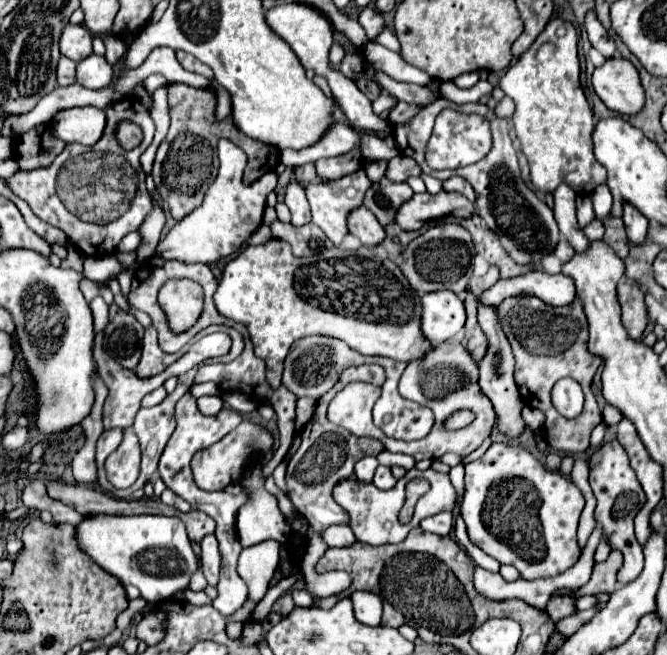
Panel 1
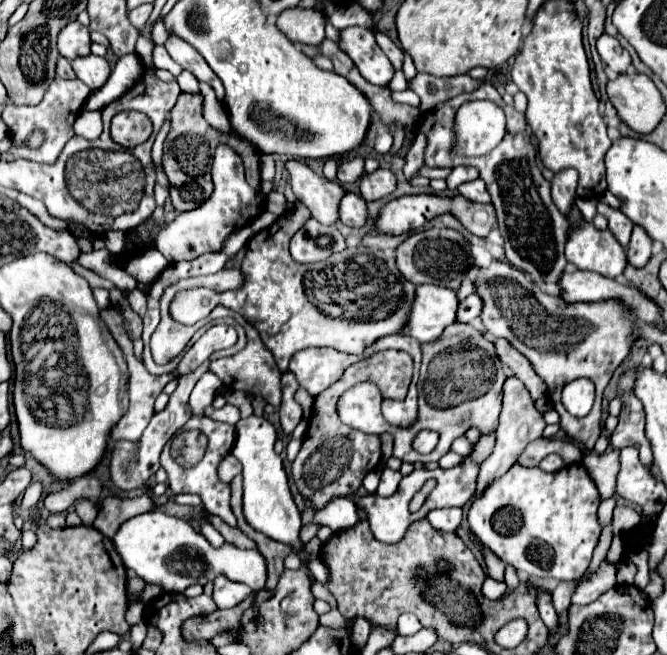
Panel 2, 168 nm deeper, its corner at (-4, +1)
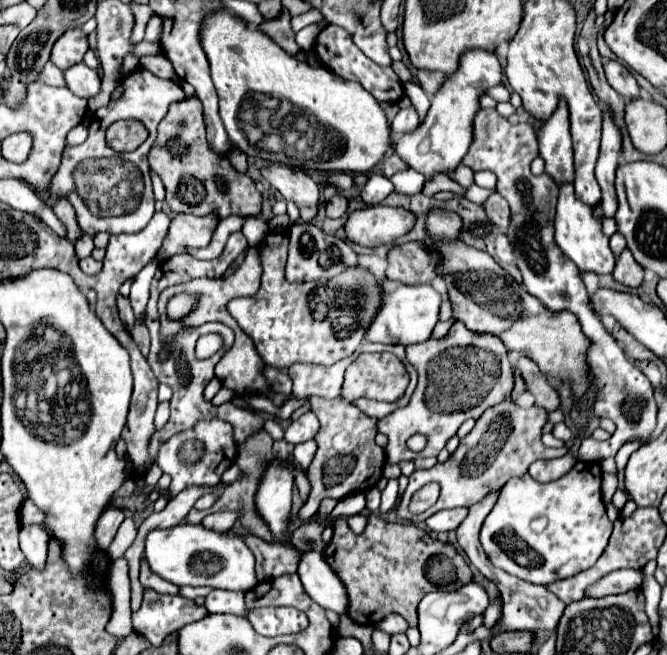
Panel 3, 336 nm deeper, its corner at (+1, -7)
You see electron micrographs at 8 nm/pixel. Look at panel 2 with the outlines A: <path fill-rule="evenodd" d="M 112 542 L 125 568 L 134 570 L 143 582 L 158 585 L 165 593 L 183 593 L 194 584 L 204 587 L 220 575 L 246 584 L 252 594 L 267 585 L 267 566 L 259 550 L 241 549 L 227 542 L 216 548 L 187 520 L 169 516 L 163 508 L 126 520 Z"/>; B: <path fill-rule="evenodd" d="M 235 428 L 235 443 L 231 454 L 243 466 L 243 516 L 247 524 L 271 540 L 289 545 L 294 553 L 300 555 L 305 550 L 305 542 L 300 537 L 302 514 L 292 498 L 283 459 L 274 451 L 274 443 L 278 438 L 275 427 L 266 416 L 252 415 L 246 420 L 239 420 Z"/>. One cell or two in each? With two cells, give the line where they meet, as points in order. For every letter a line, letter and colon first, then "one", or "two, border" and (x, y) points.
A: one
B: one

